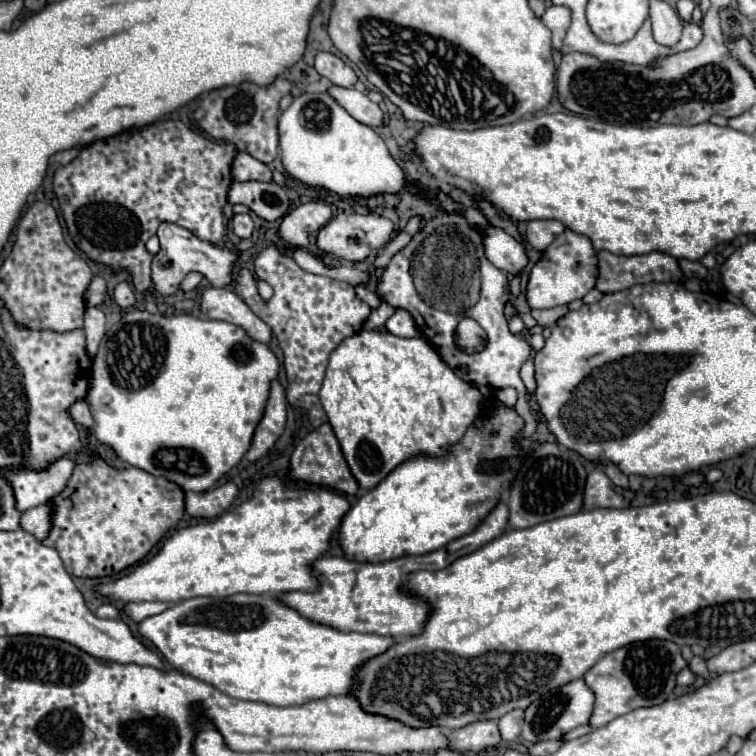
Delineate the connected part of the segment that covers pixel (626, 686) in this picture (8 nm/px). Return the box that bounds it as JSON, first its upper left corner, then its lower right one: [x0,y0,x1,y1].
[585,640,687,728]

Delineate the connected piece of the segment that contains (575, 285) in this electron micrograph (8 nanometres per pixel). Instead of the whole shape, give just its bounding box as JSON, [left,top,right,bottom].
[527,230,595,308]

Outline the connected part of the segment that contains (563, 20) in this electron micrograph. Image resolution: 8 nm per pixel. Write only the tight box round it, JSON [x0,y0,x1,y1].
[541,6,571,50]

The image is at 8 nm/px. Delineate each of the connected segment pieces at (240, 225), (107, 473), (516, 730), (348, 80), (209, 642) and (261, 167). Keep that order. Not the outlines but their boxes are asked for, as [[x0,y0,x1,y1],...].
[[231,214,253,238],[43,458,185,578],[499,710,523,742],[315,52,357,88],[139,594,395,706],[231,152,273,182]]

